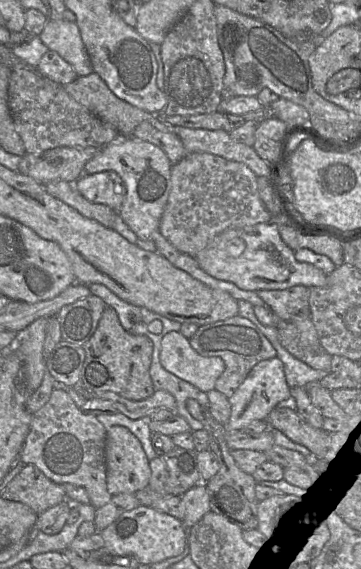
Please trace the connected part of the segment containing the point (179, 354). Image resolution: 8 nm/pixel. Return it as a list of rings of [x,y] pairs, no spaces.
[[[180,332],[164,336],[161,362],[168,372],[206,393],[215,389],[216,380],[225,369],[222,358],[200,355],[193,348],[191,339]]]

